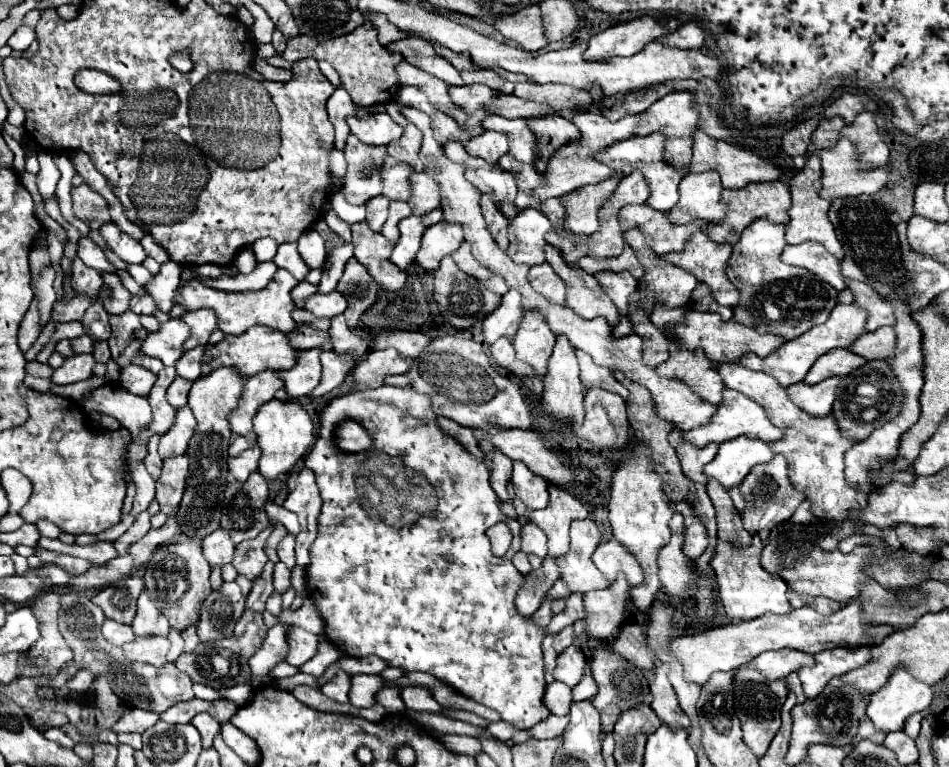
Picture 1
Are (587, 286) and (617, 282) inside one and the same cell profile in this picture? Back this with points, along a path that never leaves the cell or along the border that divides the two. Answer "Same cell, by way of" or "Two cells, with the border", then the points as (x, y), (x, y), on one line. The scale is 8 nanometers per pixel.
Two cells, with the border (594, 275), (601, 289), (605, 291), (609, 299), (617, 306), (619, 313), (624, 316)

